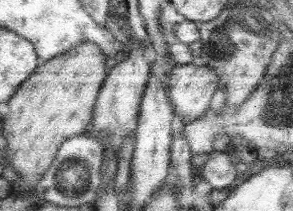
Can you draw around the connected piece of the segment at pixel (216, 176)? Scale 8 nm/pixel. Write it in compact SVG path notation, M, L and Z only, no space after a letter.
M209 151L206 162L198 170L212 190L221 190L229 186L237 176L234 164L229 161L227 153L222 151Z

